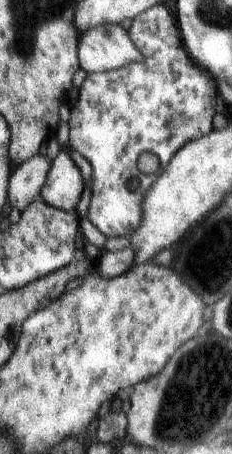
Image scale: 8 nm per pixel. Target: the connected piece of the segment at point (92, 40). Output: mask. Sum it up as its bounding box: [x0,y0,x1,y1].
[77,24,141,72]

